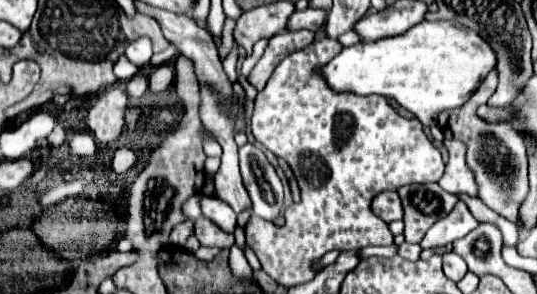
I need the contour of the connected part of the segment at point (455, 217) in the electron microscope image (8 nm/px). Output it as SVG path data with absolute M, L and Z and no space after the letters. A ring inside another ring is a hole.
M459 200L455 204L455 208L451 210L451 214L447 214L447 218L443 218L443 220L435 222L435 226L431 226L431 230L421 240L421 248L437 248L437 246L451 244L453 240L467 236L477 226L479 226L479 222L469 212L467 204L463 200Z

